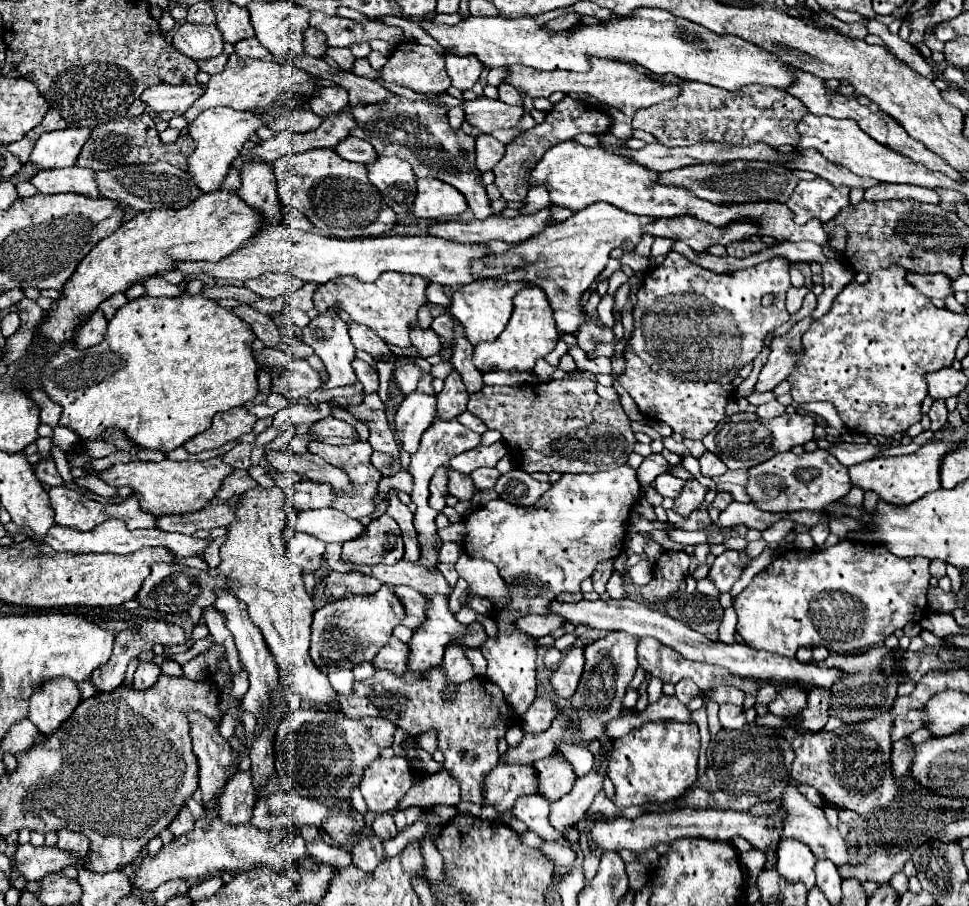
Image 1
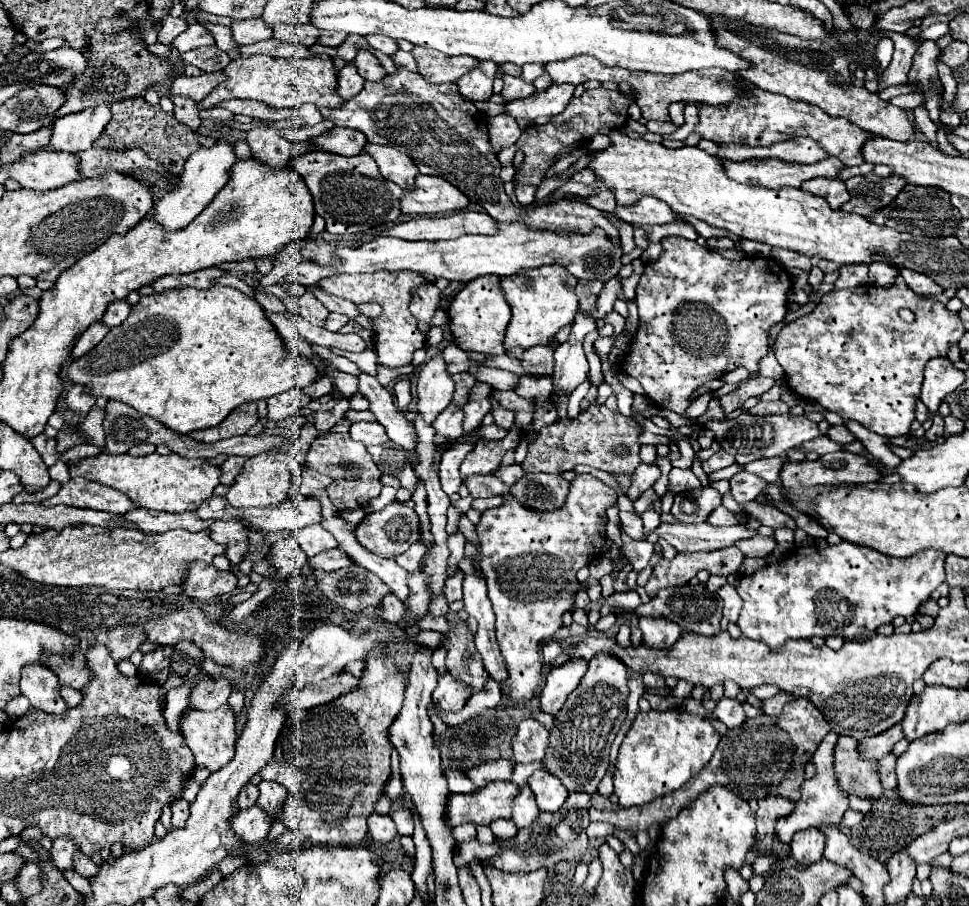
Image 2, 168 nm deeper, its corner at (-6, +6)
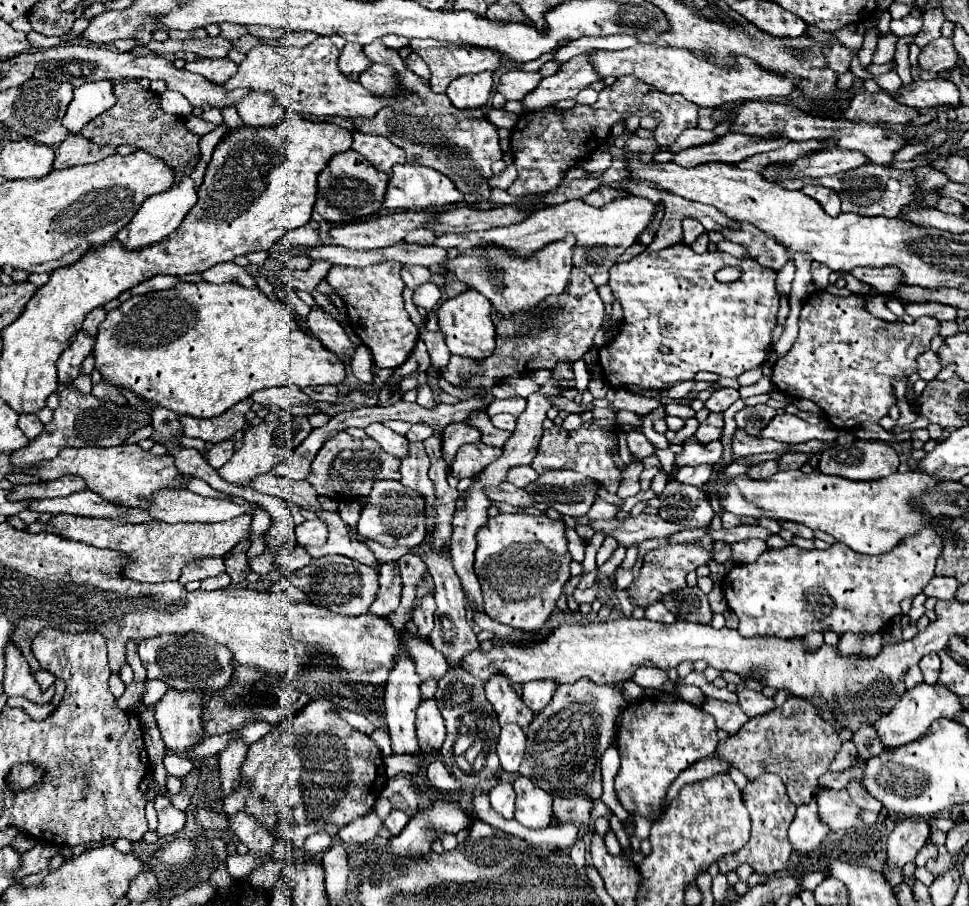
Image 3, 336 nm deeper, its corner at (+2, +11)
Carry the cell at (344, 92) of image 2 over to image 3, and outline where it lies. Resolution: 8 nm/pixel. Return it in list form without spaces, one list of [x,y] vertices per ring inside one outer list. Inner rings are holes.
[[[347,42],[339,56],[339,68],[351,80],[357,80],[373,62],[363,54],[363,46],[355,42]]]

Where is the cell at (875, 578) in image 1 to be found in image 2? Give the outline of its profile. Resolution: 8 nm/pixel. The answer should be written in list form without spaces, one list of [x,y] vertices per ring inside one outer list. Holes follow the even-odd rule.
[[[841,541],[839,545],[829,545],[825,549],[817,545],[801,545],[783,563],[771,563],[757,573],[741,579],[737,593],[743,599],[743,609],[737,625],[741,627],[745,637],[761,641],[771,649],[783,647],[789,639],[811,639],[815,635],[839,635],[847,641],[867,639],[877,633],[877,627],[891,623],[897,615],[917,615],[919,607],[945,579],[943,561],[945,553],[937,549],[925,549],[911,557],[895,559],[871,547],[855,545],[849,541]]]

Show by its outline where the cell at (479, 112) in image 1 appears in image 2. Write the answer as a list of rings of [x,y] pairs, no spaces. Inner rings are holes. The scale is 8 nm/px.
[[[569,83],[551,85],[547,91],[535,91],[527,99],[517,101],[505,101],[503,115],[509,115],[513,119],[527,119],[535,121],[539,117],[553,117],[565,109],[569,99],[573,97],[575,87]]]

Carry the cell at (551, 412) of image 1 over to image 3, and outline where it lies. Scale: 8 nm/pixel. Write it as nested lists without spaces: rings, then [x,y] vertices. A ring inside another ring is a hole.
[[[595,424],[587,430],[575,430],[575,432],[545,430],[541,444],[539,444],[539,452],[537,452],[531,468],[539,474],[543,474],[547,470],[575,470],[575,472],[581,472],[589,478],[603,482],[607,486],[607,490],[611,494],[615,494],[617,486],[621,482],[621,470],[613,464],[613,456],[609,452],[611,448],[615,448],[613,440],[607,436],[609,432],[613,432],[613,430],[605,430]]]

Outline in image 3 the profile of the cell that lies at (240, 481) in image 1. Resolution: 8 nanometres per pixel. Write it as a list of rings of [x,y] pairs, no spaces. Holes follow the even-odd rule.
[[[223,440],[223,442],[217,442],[217,444],[211,444],[207,448],[207,462],[213,466],[213,468],[221,468],[229,458],[233,456],[233,440]]]

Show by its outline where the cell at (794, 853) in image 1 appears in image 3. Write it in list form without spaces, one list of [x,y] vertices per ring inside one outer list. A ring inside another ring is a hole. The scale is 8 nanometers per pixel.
[[[815,798],[797,808],[795,820],[789,826],[789,842],[797,852],[813,852],[829,834],[829,826],[821,822]]]

